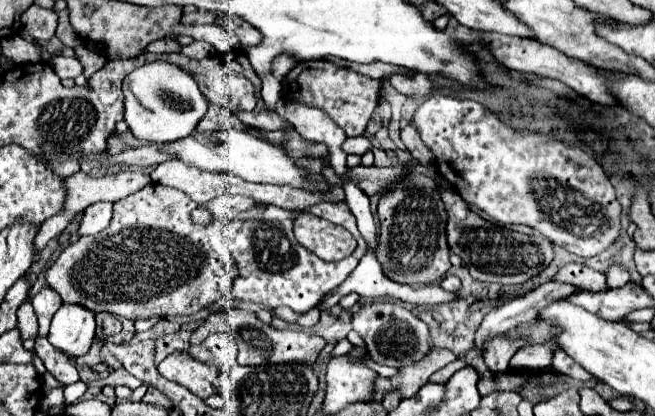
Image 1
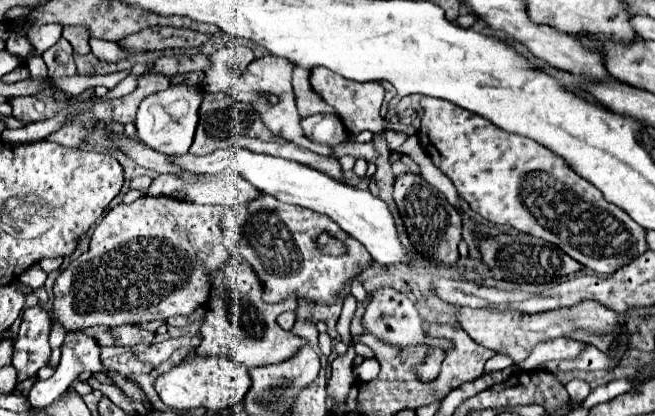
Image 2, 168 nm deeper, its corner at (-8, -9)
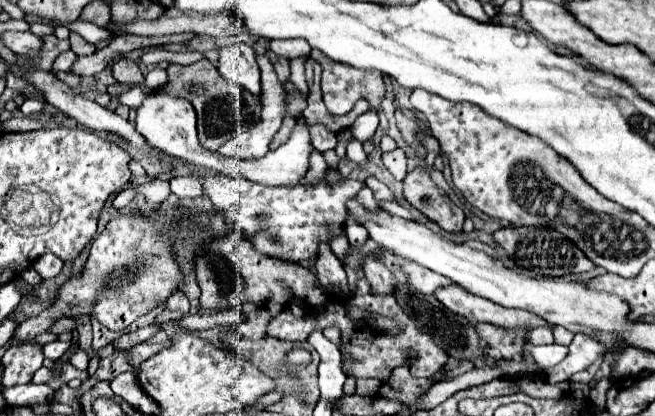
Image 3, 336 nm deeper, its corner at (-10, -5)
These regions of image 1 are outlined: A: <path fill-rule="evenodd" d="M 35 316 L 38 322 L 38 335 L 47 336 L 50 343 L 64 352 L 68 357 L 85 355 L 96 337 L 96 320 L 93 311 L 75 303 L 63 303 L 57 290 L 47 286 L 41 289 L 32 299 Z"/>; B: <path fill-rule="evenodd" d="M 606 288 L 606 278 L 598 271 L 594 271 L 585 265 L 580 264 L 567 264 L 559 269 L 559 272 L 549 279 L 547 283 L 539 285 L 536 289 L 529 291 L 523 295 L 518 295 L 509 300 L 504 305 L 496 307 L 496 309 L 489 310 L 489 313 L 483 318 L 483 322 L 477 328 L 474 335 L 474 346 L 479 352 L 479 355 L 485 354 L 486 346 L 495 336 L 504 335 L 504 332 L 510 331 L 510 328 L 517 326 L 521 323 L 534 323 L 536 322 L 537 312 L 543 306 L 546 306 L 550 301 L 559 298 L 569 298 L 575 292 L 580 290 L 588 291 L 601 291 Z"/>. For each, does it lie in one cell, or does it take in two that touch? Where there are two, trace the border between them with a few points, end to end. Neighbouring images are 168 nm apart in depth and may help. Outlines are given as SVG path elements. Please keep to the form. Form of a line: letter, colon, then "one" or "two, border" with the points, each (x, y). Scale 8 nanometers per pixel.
A: two, border (63, 303), (52, 316), (47, 335)
B: two, border (552, 278), (563, 282), (570, 282), (580, 289)

